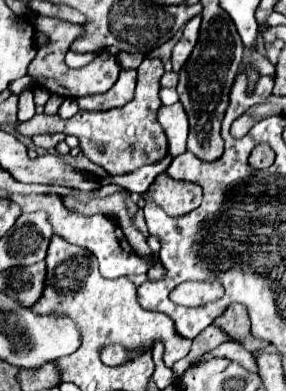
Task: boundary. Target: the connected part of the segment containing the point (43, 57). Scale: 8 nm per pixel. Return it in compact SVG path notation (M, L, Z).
M36 17L34 27L38 31L44 31L50 37L48 45L44 45L42 49L38 49L36 57L32 59L32 63L28 67L28 75L34 79L34 83L38 87L44 87L44 89L48 89L54 95L74 97L74 99L76 97L84 97L84 95L106 93L108 89L112 89L114 79L118 79L118 73L120 73L120 65L114 61L116 57L112 53L100 55L96 61L92 61L90 65L86 65L82 69L70 69L70 67L66 67L64 55L66 55L70 43L80 35L80 27L78 25L72 25L68 21L60 21L60 19L54 19L54 17L44 17L44 19Z

